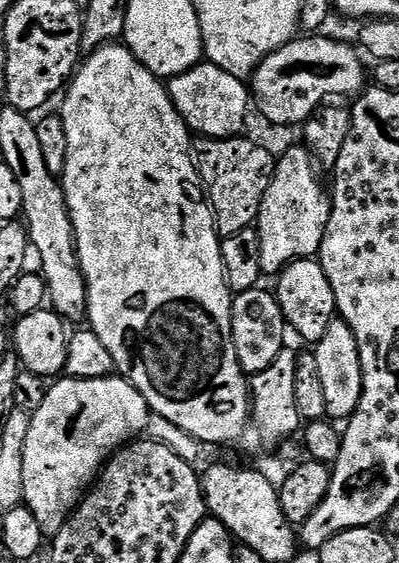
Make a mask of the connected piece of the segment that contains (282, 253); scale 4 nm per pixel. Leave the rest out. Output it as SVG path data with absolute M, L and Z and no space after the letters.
M301 143L276 158L273 178L263 195L255 222L259 235L259 261L263 263L265 275L280 274L292 261L313 259L320 254L333 203L326 186L324 189L317 178L316 168L313 154Z

